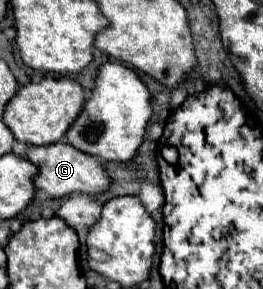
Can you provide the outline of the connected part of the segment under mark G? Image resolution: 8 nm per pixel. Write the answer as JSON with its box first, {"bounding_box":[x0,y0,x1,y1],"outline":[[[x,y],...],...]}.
{"bounding_box":[27,143,111,199],"outline":[[[53,143],[47,147],[29,147],[27,157],[39,167],[39,175],[33,179],[39,191],[45,191],[49,197],[61,199],[71,193],[85,193],[85,195],[99,195],[105,193],[111,185],[111,177],[103,163],[93,155],[77,151],[69,143]]]}

